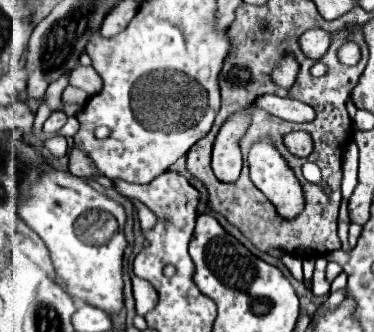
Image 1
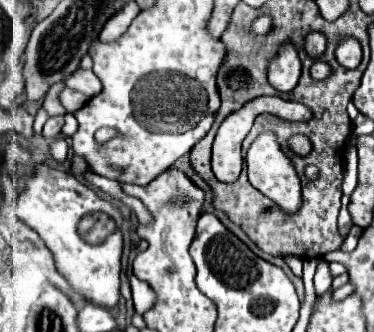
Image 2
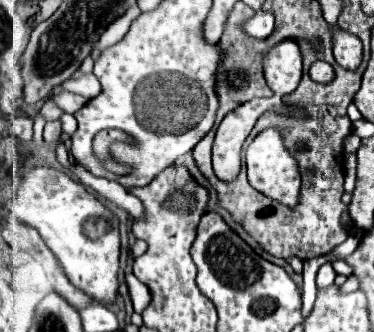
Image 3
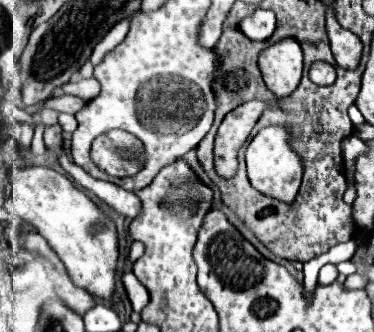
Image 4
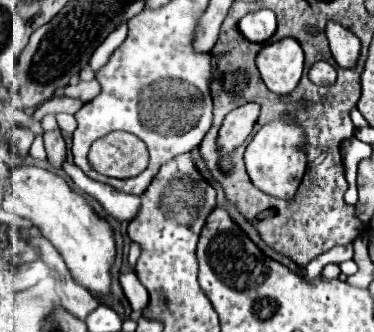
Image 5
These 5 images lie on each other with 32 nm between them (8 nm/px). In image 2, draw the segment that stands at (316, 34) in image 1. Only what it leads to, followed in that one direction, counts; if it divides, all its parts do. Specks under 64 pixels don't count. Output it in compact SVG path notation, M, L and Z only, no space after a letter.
M310 34L306 36L306 48L308 48L308 54L320 56L326 48L326 38L322 34Z

